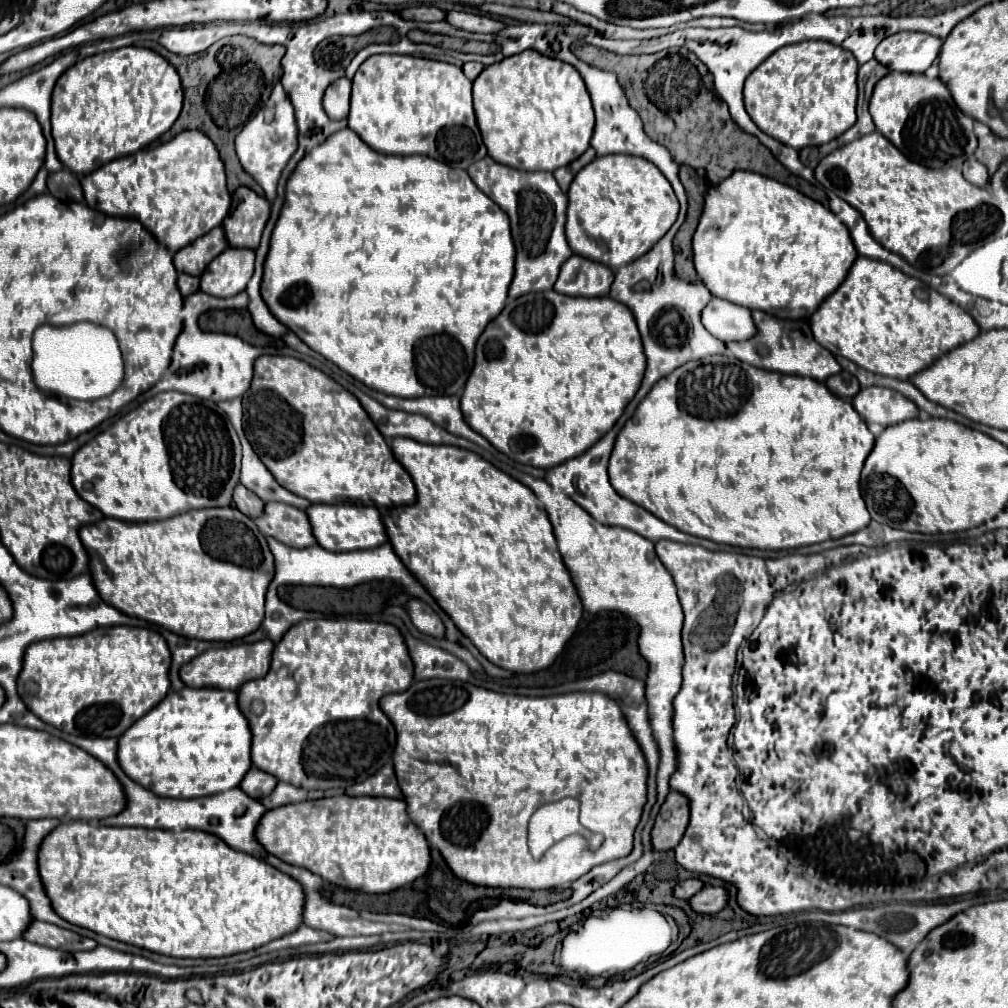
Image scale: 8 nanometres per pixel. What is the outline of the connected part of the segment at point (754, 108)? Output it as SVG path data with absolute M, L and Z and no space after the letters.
M799 42L779 48L745 80L745 108L769 136L791 148L819 146L835 140L855 124L857 60L831 42Z

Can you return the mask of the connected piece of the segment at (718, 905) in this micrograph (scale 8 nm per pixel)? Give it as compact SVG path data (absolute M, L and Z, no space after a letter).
M707 886L697 896L693 896L689 902L691 902L691 908L699 914L713 914L727 906L729 894L721 886Z

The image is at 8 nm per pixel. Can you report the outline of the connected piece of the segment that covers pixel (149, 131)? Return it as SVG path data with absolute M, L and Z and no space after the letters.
M127 46L95 54L73 64L55 84L51 100L51 128L57 158L75 174L89 174L103 164L133 154L167 132L179 118L183 106L183 88L177 70L157 52L139 46Z

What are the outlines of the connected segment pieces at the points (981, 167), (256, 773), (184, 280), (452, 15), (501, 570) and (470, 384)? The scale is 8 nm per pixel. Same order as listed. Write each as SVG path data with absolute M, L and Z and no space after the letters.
M977 158L965 160L965 164L963 164L963 176L965 176L971 184L975 184L975 186L985 186L987 180L989 180L989 174L987 174L985 164L981 164Z
M249 768L249 772L245 774L245 778L241 780L239 786L251 798L259 798L259 796L271 794L273 788L275 788L275 784L277 784L277 780L271 774L263 772L259 768Z
M179 274L177 286L179 286L179 292L181 292L183 298L185 298L185 296L191 296L193 292L199 290L199 278L193 278L193 276L189 276L189 274Z
M453 10L453 12L447 12L445 20L451 26L467 30L467 32L487 32L487 34L493 34L493 32L499 32L499 30L505 28L503 22L493 20L491 16L481 14L481 12L473 12L473 10L461 10L461 12Z
M395 438L391 442L391 450L393 450L393 456L397 458L397 462L401 462L403 468L409 472L409 476L413 478L415 488L417 488L415 504L395 506L395 508L383 510L381 518L383 518L385 532L387 532L387 538L389 538L393 552L397 552L399 560L405 564L405 568L425 586L425 590L435 598L435 602L441 606L441 610L445 614L449 614L449 618L457 624L457 628L477 646L477 650L489 662L493 662L499 668L511 670L511 672L537 672L537 670L551 666L553 660L557 658L557 654L563 650L569 636L575 632L575 628L581 620L581 614L583 614L583 606L579 602L579 596L575 592L571 576L561 560L561 554L557 550L557 542L555 542L555 536L551 530L551 522L547 518L545 508L539 504L539 498L527 486L517 482L515 478L507 476L505 472L501 472L495 466L491 466L489 462L485 462L481 456L477 456L469 450L463 450L463 448L433 446L433 444L415 442L411 438Z
M555 290L509 300L475 346L475 366L461 396L465 422L499 452L535 468L553 468L589 450L623 414L645 372L645 354L633 314L617 300L565 296Z

